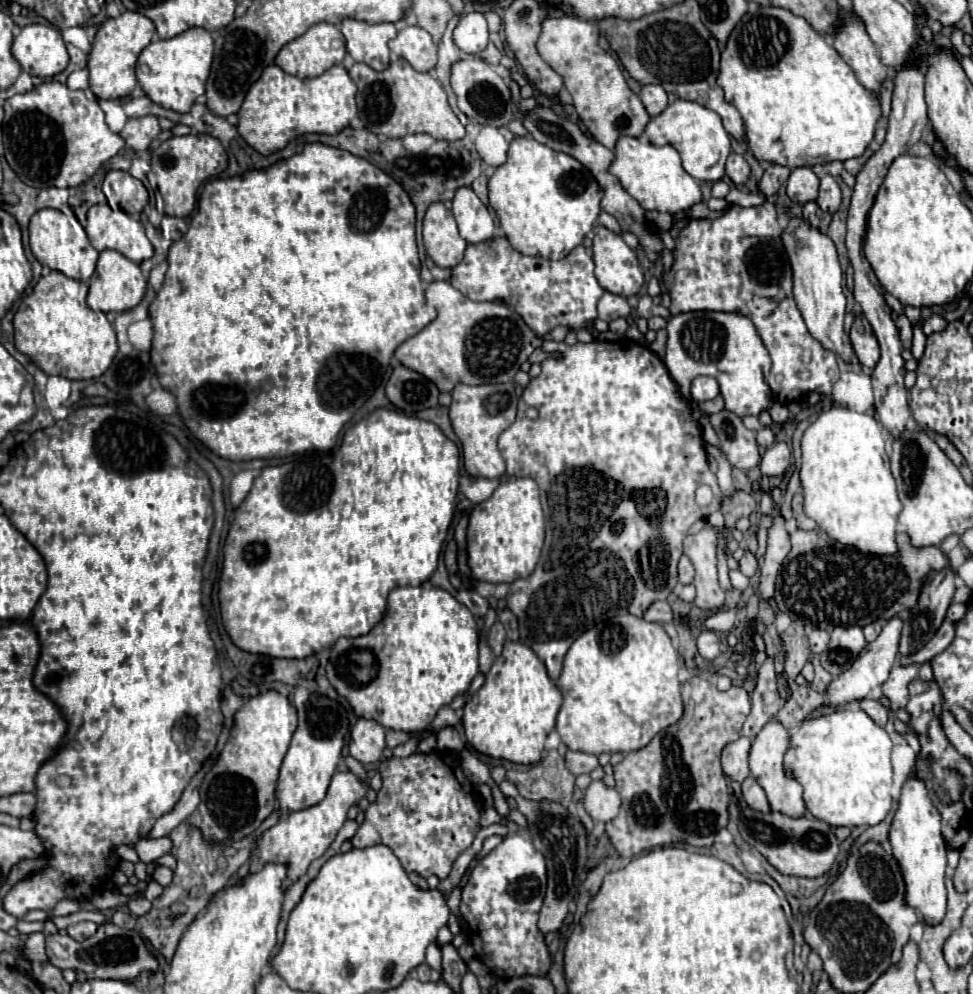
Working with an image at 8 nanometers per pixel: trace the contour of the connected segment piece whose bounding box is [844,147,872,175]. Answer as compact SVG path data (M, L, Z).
M868 147L868 149L866 149L866 153L864 153L862 157L856 157L856 159L848 159L848 161L844 163L844 169L846 169L850 175L858 175L858 173L860 173L860 169L864 167L864 163L868 161L868 157L870 157L870 155L872 155L872 149Z

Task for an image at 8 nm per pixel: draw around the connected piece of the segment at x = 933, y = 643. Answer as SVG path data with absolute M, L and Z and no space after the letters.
M944 621L938 629L938 633L934 635L934 639L930 639L920 651L916 651L914 655L910 657L900 657L902 665L908 665L908 663L922 663L922 661L930 661L934 655L942 653L950 643L954 641L954 623L952 621Z

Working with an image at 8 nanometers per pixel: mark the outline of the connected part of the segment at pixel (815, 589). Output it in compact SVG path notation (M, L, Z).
M802 531L790 535L792 551L788 553L784 567L776 581L776 603L782 613L790 615L794 623L812 625L832 631L834 627L850 625L864 627L872 621L886 621L904 609L918 603L918 593L930 571L942 571L950 565L946 553L940 547L914 547L906 533L898 533L898 553L892 557L866 555L852 547L830 539L826 533Z

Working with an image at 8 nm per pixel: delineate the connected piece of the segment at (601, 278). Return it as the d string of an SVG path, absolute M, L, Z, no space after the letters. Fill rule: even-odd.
M602 225L594 227L594 273L598 283L616 295L630 297L644 285L644 275L638 267L636 253L624 239Z

